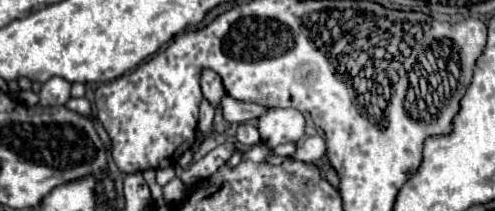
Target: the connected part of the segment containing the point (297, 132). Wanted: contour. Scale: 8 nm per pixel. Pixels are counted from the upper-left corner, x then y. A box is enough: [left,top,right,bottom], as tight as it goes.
[256,108,304,144]

